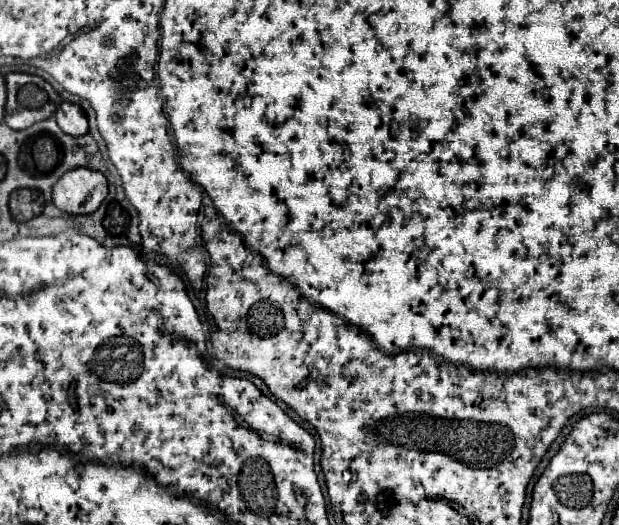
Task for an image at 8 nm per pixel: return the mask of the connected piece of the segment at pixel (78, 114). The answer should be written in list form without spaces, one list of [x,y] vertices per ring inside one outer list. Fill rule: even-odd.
[[[62,103],[56,111],[56,121],[60,129],[72,137],[80,137],[88,133],[88,119],[82,109],[74,103]]]

